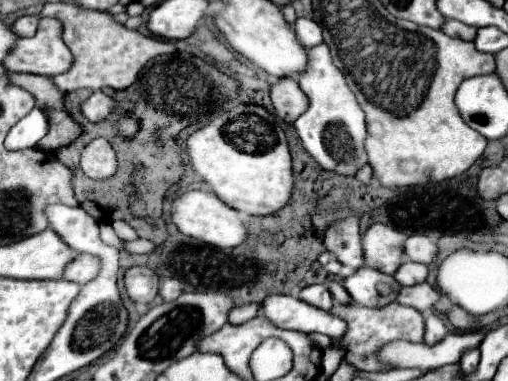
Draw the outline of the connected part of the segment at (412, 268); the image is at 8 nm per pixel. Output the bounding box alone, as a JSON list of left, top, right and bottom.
[395,261,427,285]

